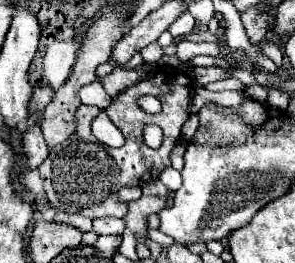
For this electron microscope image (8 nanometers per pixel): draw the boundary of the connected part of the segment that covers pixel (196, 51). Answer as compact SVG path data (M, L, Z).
M182 41L178 45L178 51L176 51L176 57L186 63L186 61L192 61L194 57L198 55L214 55L218 57L220 53L220 47L216 43L196 43L196 41Z

